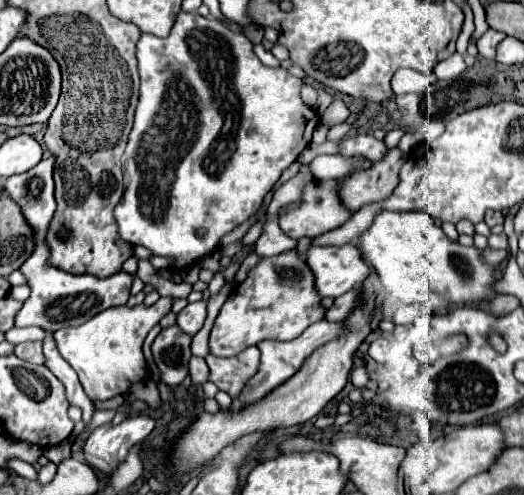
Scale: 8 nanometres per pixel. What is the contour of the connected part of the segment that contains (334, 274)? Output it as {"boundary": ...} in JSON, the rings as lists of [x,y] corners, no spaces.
{"boundary":[[[312,245],[306,261],[316,275],[316,289],[320,297],[340,297],[346,291],[360,287],[370,275],[370,265],[362,259],[360,251],[352,245]]]}

